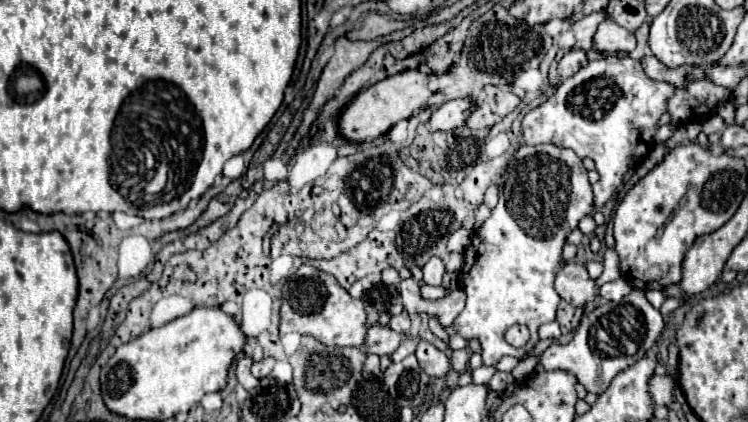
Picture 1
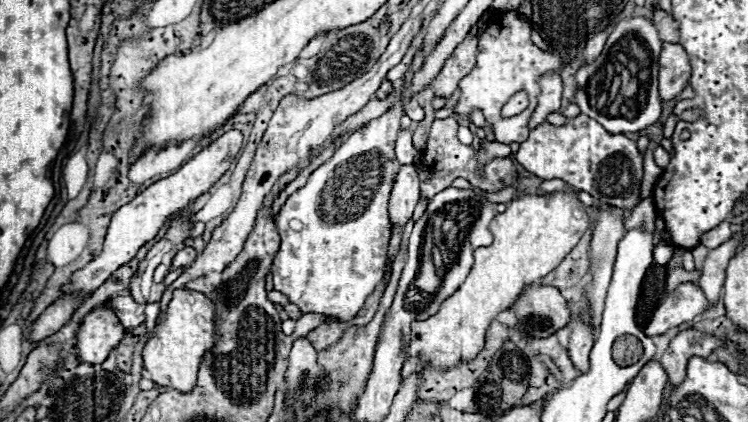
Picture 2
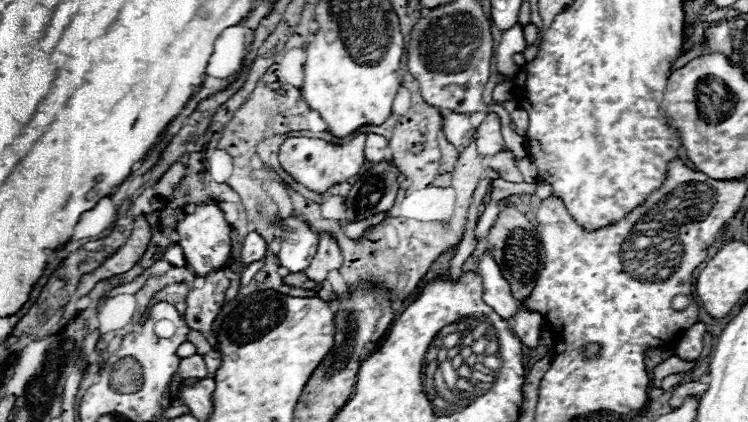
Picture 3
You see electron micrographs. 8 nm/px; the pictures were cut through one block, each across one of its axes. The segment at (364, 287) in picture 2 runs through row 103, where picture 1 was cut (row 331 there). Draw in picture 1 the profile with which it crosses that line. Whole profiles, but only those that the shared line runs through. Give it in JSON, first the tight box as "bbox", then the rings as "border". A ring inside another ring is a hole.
{"bbox":[390,312,410,332],"border":[[[400,312],[398,316],[392,316],[390,318],[390,328],[396,330],[396,332],[408,332],[410,330],[410,316],[408,312]]]}

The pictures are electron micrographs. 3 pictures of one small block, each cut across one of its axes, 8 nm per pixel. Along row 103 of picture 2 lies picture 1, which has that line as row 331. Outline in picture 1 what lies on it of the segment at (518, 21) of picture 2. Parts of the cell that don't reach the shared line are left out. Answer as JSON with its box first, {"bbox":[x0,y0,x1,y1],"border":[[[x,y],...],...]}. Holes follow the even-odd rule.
{"bbox":[454,144,594,366],"border":[[[552,144],[540,146],[520,146],[512,156],[506,174],[500,180],[500,200],[492,208],[490,218],[472,234],[472,242],[464,252],[464,262],[460,268],[460,284],[466,292],[466,308],[454,320],[454,330],[470,340],[478,340],[482,346],[484,366],[494,366],[502,356],[524,358],[538,342],[538,326],[556,320],[556,308],[560,296],[554,290],[554,278],[562,270],[562,248],[572,230],[578,228],[578,222],[594,212],[594,194],[588,182],[586,168],[582,160],[566,148]],[[566,172],[568,176],[568,196],[566,196]],[[514,324],[526,324],[530,330],[530,340],[524,348],[514,348],[504,340],[504,334]]]}

